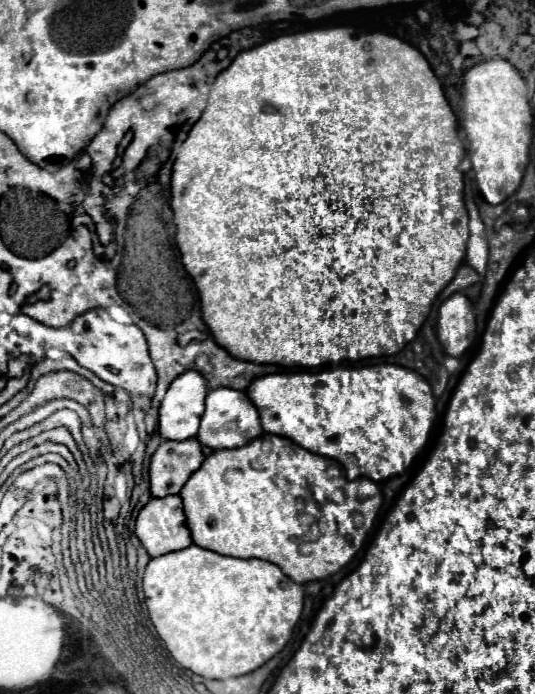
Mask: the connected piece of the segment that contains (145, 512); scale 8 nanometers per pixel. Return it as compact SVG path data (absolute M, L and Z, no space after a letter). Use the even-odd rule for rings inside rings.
M180 495L150 499L138 513L136 537L150 557L160 557L192 545Z

